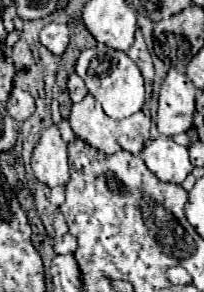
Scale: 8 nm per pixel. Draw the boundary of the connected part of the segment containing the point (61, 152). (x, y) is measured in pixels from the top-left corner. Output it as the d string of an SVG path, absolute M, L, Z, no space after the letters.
M55 124L43 130L31 156L31 168L35 172L35 178L47 186L65 184L69 180L67 144L63 142Z

